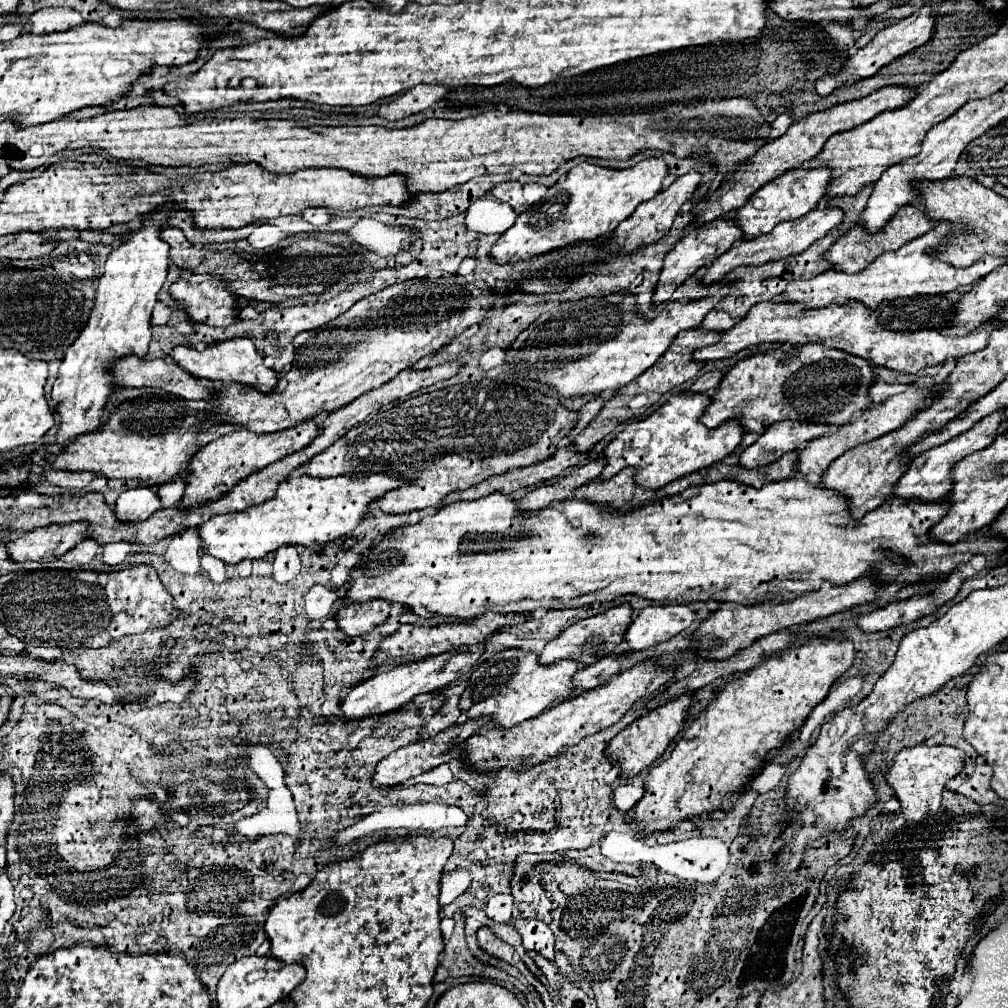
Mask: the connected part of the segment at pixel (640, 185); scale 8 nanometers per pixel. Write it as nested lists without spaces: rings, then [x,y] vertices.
[[[646,157],[642,163],[628,169],[608,169],[582,161],[572,167],[564,179],[556,181],[556,185],[552,185],[536,205],[530,205],[528,211],[518,215],[512,229],[508,229],[508,233],[500,235],[496,241],[490,257],[496,263],[506,263],[514,259],[528,259],[576,241],[604,237],[612,233],[618,223],[628,219],[640,203],[660,193],[666,175],[668,167],[664,157]]]

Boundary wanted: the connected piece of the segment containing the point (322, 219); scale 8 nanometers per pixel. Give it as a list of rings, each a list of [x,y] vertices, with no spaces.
[[[304,209],[302,217],[312,225],[324,225],[330,219],[330,213],[326,209]]]

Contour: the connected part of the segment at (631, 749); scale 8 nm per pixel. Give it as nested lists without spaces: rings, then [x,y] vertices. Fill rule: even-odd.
[[[684,693],[680,699],[672,699],[672,701],[664,703],[664,705],[648,711],[646,715],[642,715],[634,723],[630,723],[626,729],[622,729],[608,743],[606,757],[612,759],[612,761],[616,761],[622,767],[620,777],[634,777],[634,775],[638,775],[644,767],[648,767],[654,759],[658,759],[664,753],[664,749],[668,747],[668,743],[682,731],[690,703],[692,703],[692,695]]]

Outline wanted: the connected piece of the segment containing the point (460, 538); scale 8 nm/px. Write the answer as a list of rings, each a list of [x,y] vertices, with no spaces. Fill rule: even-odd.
[[[784,479],[784,481],[772,481],[772,483],[764,483],[760,489],[752,489],[748,485],[740,485],[738,481],[718,481],[718,483],[708,483],[708,485],[698,485],[698,487],[688,487],[686,491],[672,495],[672,497],[662,497],[656,499],[650,505],[642,505],[642,507],[632,507],[632,509],[612,509],[608,505],[592,505],[590,501],[580,501],[580,499],[564,499],[564,501],[556,501],[544,509],[538,511],[520,511],[516,501],[510,495],[504,495],[500,491],[476,499],[476,501],[456,501],[450,503],[446,507],[442,507],[438,513],[424,517],[422,521],[418,521],[416,525],[404,525],[398,531],[392,531],[390,535],[386,535],[376,547],[372,547],[354,567],[354,571],[350,573],[350,581],[348,581],[348,593],[346,597],[354,603],[364,603],[370,599],[386,599],[390,603],[402,603],[406,607],[410,607],[416,615],[422,617],[422,607],[428,609],[430,613],[436,615],[452,615],[458,619],[472,619],[472,617],[480,617],[480,613],[486,611],[494,611],[494,613],[532,613],[536,609],[564,609],[564,607],[584,607],[590,605],[594,601],[602,603],[602,601],[612,601],[620,595],[626,593],[634,593],[658,603],[692,603],[692,601],[708,601],[708,599],[716,599],[716,601],[736,601],[736,603],[744,603],[744,605],[754,605],[760,601],[788,601],[794,599],[800,593],[806,591],[814,591],[818,589],[818,583],[832,581],[836,585],[844,585],[850,583],[862,575],[866,575],[868,571],[874,571],[876,577],[882,583],[914,583],[914,581],[922,581],[922,579],[932,579],[938,577],[940,573],[948,575],[956,565],[968,561],[972,555],[976,553],[990,553],[990,557],[996,557],[996,553],[1002,553],[1006,547],[1004,541],[1000,541],[1000,537],[992,537],[986,533],[978,533],[978,535],[970,535],[964,537],[962,541],[958,541],[956,545],[946,545],[946,543],[938,543],[938,541],[930,541],[928,531],[934,523],[938,523],[944,515],[946,515],[948,505],[944,501],[896,501],[896,499],[886,499],[878,509],[866,513],[862,517],[862,527],[860,521],[852,519],[848,513],[848,505],[844,503],[844,497],[840,497],[838,493],[830,491],[830,489],[820,489],[814,487],[806,481],[798,481],[798,479]],[[882,549],[890,549],[896,555],[904,557],[906,563],[892,563],[884,557]]]

